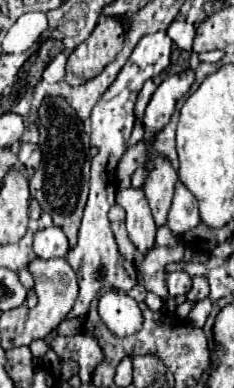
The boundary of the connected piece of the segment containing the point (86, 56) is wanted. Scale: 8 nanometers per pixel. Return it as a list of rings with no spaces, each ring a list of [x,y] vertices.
[[[109,16],[97,24],[87,40],[83,40],[67,58],[65,82],[79,86],[103,72],[123,48],[123,28],[116,17]]]

